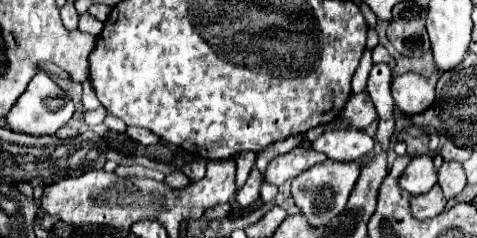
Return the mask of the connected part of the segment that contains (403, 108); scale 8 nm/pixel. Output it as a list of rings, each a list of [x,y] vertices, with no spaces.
[[[408,72],[392,82],[392,96],[402,114],[420,114],[434,104],[434,86],[428,78]]]

